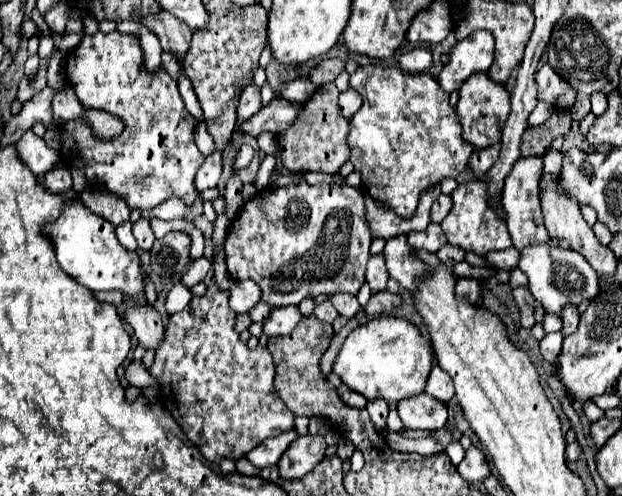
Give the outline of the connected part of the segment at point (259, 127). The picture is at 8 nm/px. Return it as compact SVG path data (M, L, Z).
M280 97L272 99L268 105L264 105L260 109L260 113L256 113L252 119L244 121L244 125L238 129L238 133L242 135L250 135L250 137L258 137L260 133L282 133L284 129L288 129L296 115L300 113L300 105L284 101Z

